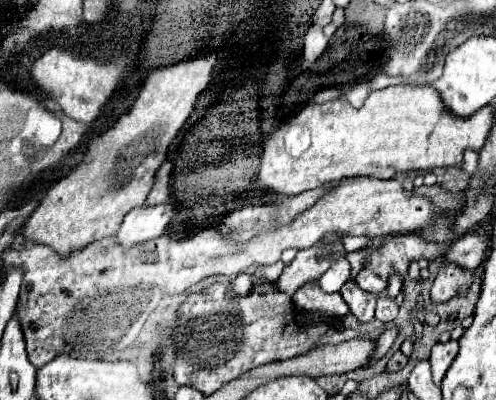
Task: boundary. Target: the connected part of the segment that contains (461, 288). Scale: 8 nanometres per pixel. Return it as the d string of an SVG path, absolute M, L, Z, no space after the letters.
M445 263L441 273L435 277L433 287L431 287L431 303L441 305L447 299L465 293L465 289L471 283L471 271L465 271L453 263Z

